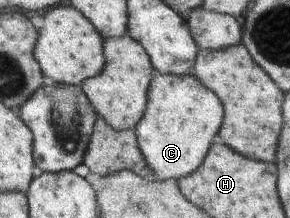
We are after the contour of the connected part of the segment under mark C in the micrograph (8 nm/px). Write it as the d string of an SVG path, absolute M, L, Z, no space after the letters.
M154 70L150 87L148 87L146 111L134 129L142 157L148 163L148 167L154 171L155 179L164 181L164 179L180 179L180 177L196 171L200 167L200 163L204 161L212 143L217 140L216 135L222 123L221 99L218 99L218 96L212 93L208 87L204 87L194 75L188 73L182 77L176 77L176 75L160 75Z

